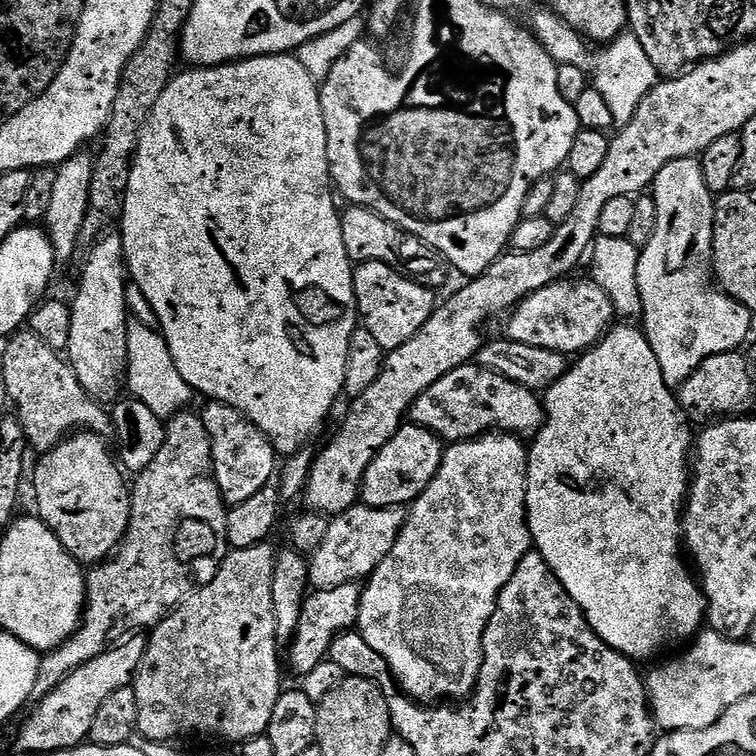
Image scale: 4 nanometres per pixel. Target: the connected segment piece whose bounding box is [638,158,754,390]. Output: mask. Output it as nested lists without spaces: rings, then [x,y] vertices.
[[[699,159],[675,160],[662,166],[654,185],[654,195],[658,206],[658,226],[654,226],[654,238],[645,248],[640,249],[638,258],[638,294],[642,294],[642,331],[662,366],[662,378],[668,387],[676,390],[685,384],[714,354],[735,352],[745,347],[752,328],[754,314],[737,300],[731,300],[714,283],[712,271],[712,223],[714,222],[714,193],[706,186],[702,178],[702,166]]]

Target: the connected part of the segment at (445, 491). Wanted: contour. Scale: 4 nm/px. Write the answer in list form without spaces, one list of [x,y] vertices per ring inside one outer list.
[[[489,434],[478,436],[475,440],[461,440],[452,442],[444,449],[444,457],[438,466],[438,474],[426,486],[426,490],[417,500],[412,501],[407,513],[404,529],[398,534],[394,542],[394,550],[382,558],[382,562],[372,571],[363,585],[364,593],[360,599],[360,623],[358,631],[361,636],[386,658],[396,683],[404,689],[407,695],[417,702],[460,702],[471,697],[476,684],[480,681],[482,658],[484,657],[484,631],[490,618],[496,613],[496,603],[502,590],[514,578],[514,570],[518,570],[518,562],[533,551],[532,535],[528,529],[528,507],[526,494],[528,493],[528,448],[521,437],[511,434]]]

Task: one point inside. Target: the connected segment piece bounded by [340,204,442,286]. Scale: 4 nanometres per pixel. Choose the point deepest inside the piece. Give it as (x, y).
(368, 237)

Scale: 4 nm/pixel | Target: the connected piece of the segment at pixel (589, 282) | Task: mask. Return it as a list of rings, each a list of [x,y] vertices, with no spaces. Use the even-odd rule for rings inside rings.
[[[591,278],[556,280],[550,286],[542,286],[512,309],[508,320],[507,339],[523,342],[525,346],[542,346],[542,350],[554,350],[565,354],[583,354],[604,337],[617,319],[610,296]]]

